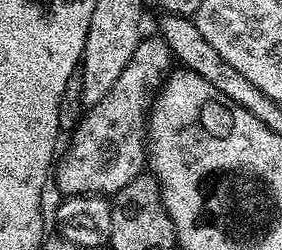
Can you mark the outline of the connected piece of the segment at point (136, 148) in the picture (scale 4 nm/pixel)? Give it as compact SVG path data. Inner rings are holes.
M159 36L141 37L138 48L134 48L134 56L130 64L126 64L122 76L118 76L114 88L102 98L96 106L89 107L84 117L71 131L72 143L64 155L59 155L54 166L54 186L61 190L61 195L98 194L115 196L126 184L130 184L139 176L146 166L146 123L148 111L154 101L154 95L161 89L162 83L168 77L174 66L172 50Z

